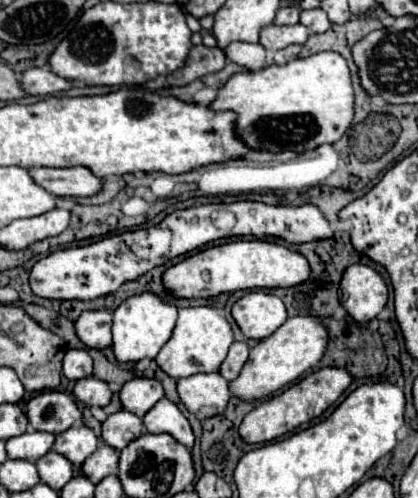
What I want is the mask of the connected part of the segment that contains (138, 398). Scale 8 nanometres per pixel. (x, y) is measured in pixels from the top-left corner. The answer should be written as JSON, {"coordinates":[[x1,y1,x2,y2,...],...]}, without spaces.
{"coordinates":[[151,378,129,380,119,390,119,400,121,400,123,408,137,414,139,418,145,416,163,396,165,396,163,386]]}

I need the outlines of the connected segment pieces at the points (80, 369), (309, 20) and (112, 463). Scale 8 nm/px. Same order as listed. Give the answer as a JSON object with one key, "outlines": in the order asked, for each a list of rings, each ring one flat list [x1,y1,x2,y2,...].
{"outlines":[[[67,350,63,358,63,374,69,380,89,378,93,374,93,360,85,350]],[[317,8,317,10,301,10,299,22,303,26,307,26,311,32,327,32,331,28,331,22,329,22,325,10,321,10,321,8]],[[101,444,85,462,83,462,83,474,93,482,101,482,109,474,117,474,117,462,119,452,107,444]]]}

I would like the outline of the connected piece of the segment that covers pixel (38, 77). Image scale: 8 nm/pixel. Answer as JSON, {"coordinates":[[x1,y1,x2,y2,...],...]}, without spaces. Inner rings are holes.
{"coordinates":[[29,68,21,74,21,84,27,94,41,96,41,94,55,94,73,88,73,80,61,78,53,74,49,68]]}

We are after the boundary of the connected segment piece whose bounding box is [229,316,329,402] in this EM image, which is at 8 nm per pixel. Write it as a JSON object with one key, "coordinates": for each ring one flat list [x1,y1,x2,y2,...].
{"coordinates":[[293,316,281,328,277,328,269,338,263,338,251,348,249,360,245,362,241,374,229,382,229,392,243,402,255,402,265,396,275,394,283,386,295,382,309,368,315,368,327,348,327,330,321,320,313,316]]}

